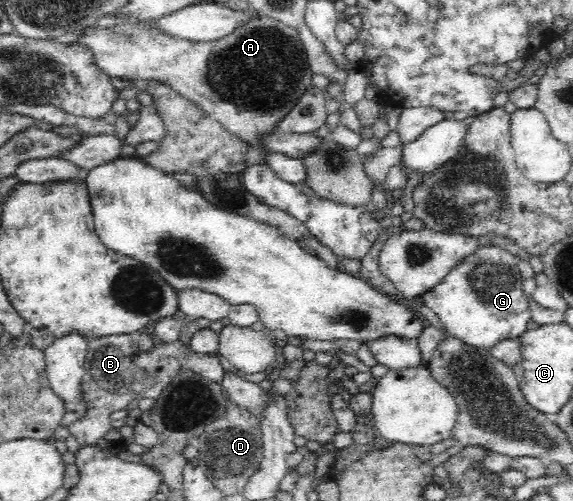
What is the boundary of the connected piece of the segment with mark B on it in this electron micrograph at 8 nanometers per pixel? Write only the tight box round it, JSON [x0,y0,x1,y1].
[69,334,228,448]

